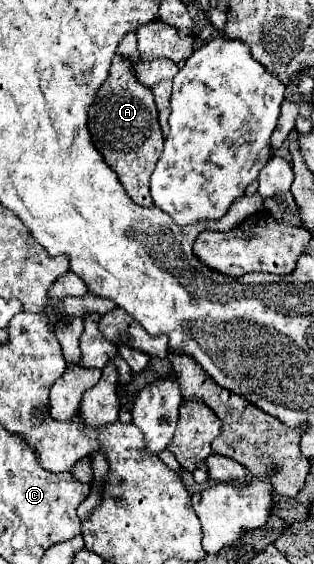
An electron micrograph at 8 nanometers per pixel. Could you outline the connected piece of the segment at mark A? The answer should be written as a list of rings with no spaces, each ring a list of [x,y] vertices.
[[[115,55],[109,77],[101,85],[97,99],[89,109],[87,125],[95,147],[99,149],[107,165],[119,175],[119,181],[125,187],[127,195],[135,203],[149,207],[153,203],[149,193],[149,177],[159,155],[163,153],[163,137],[157,121],[153,93],[135,79],[135,73],[127,59]]]

